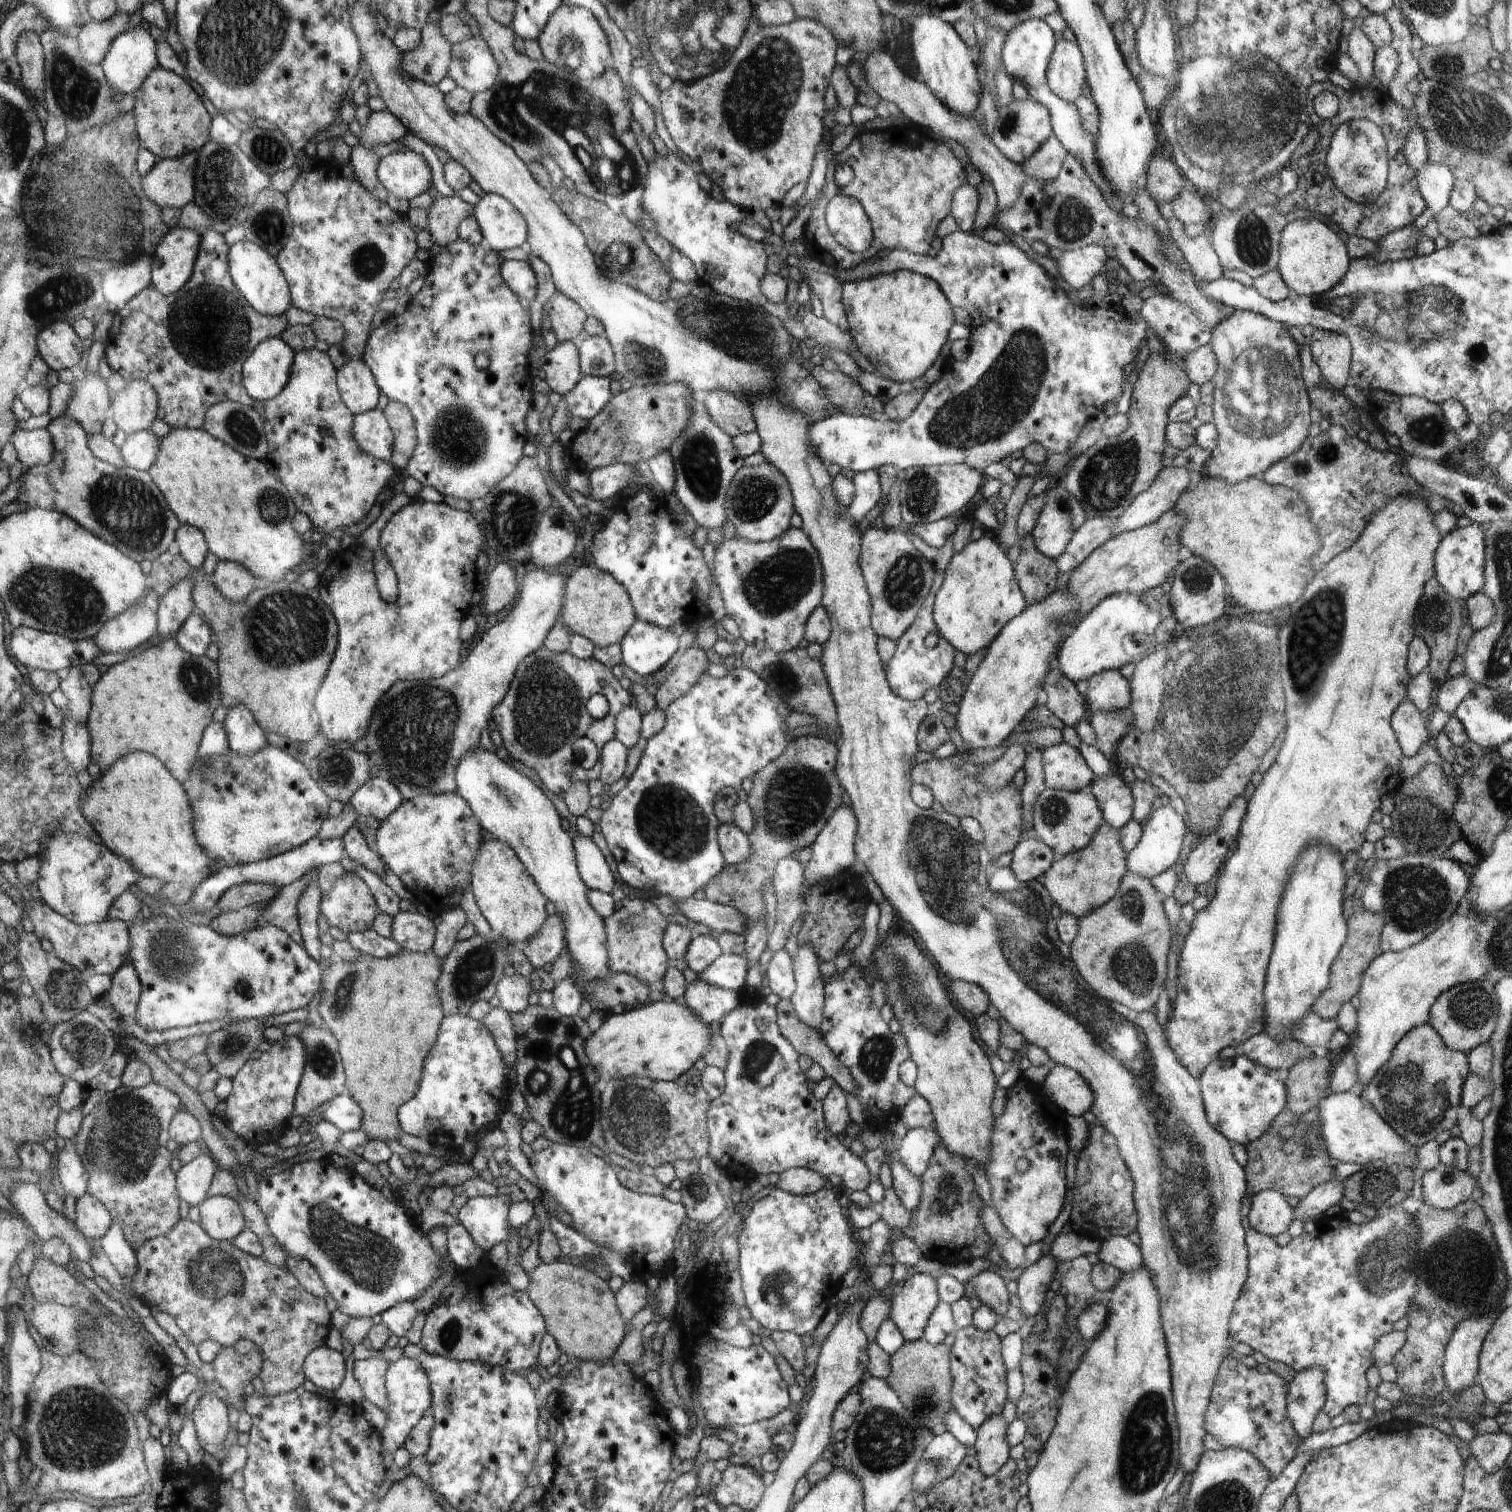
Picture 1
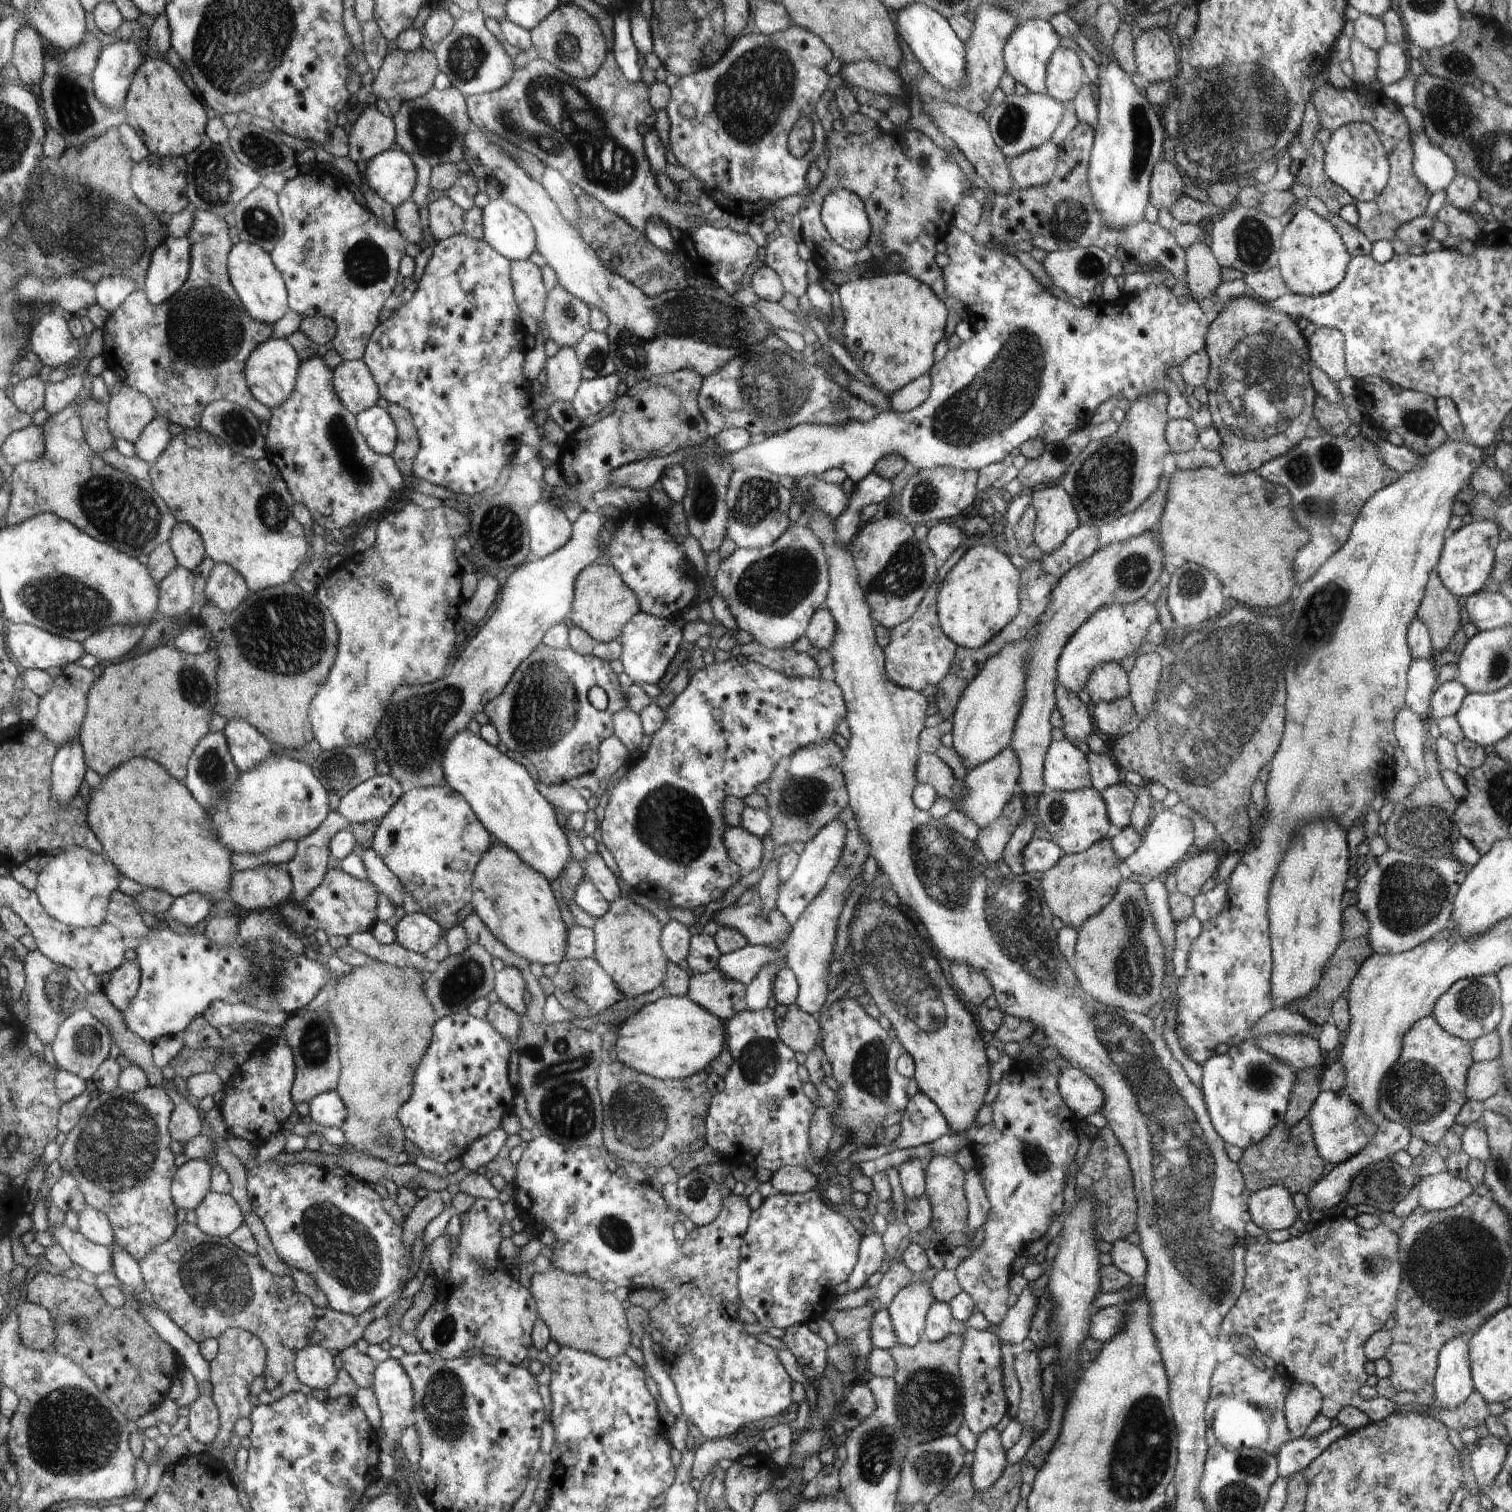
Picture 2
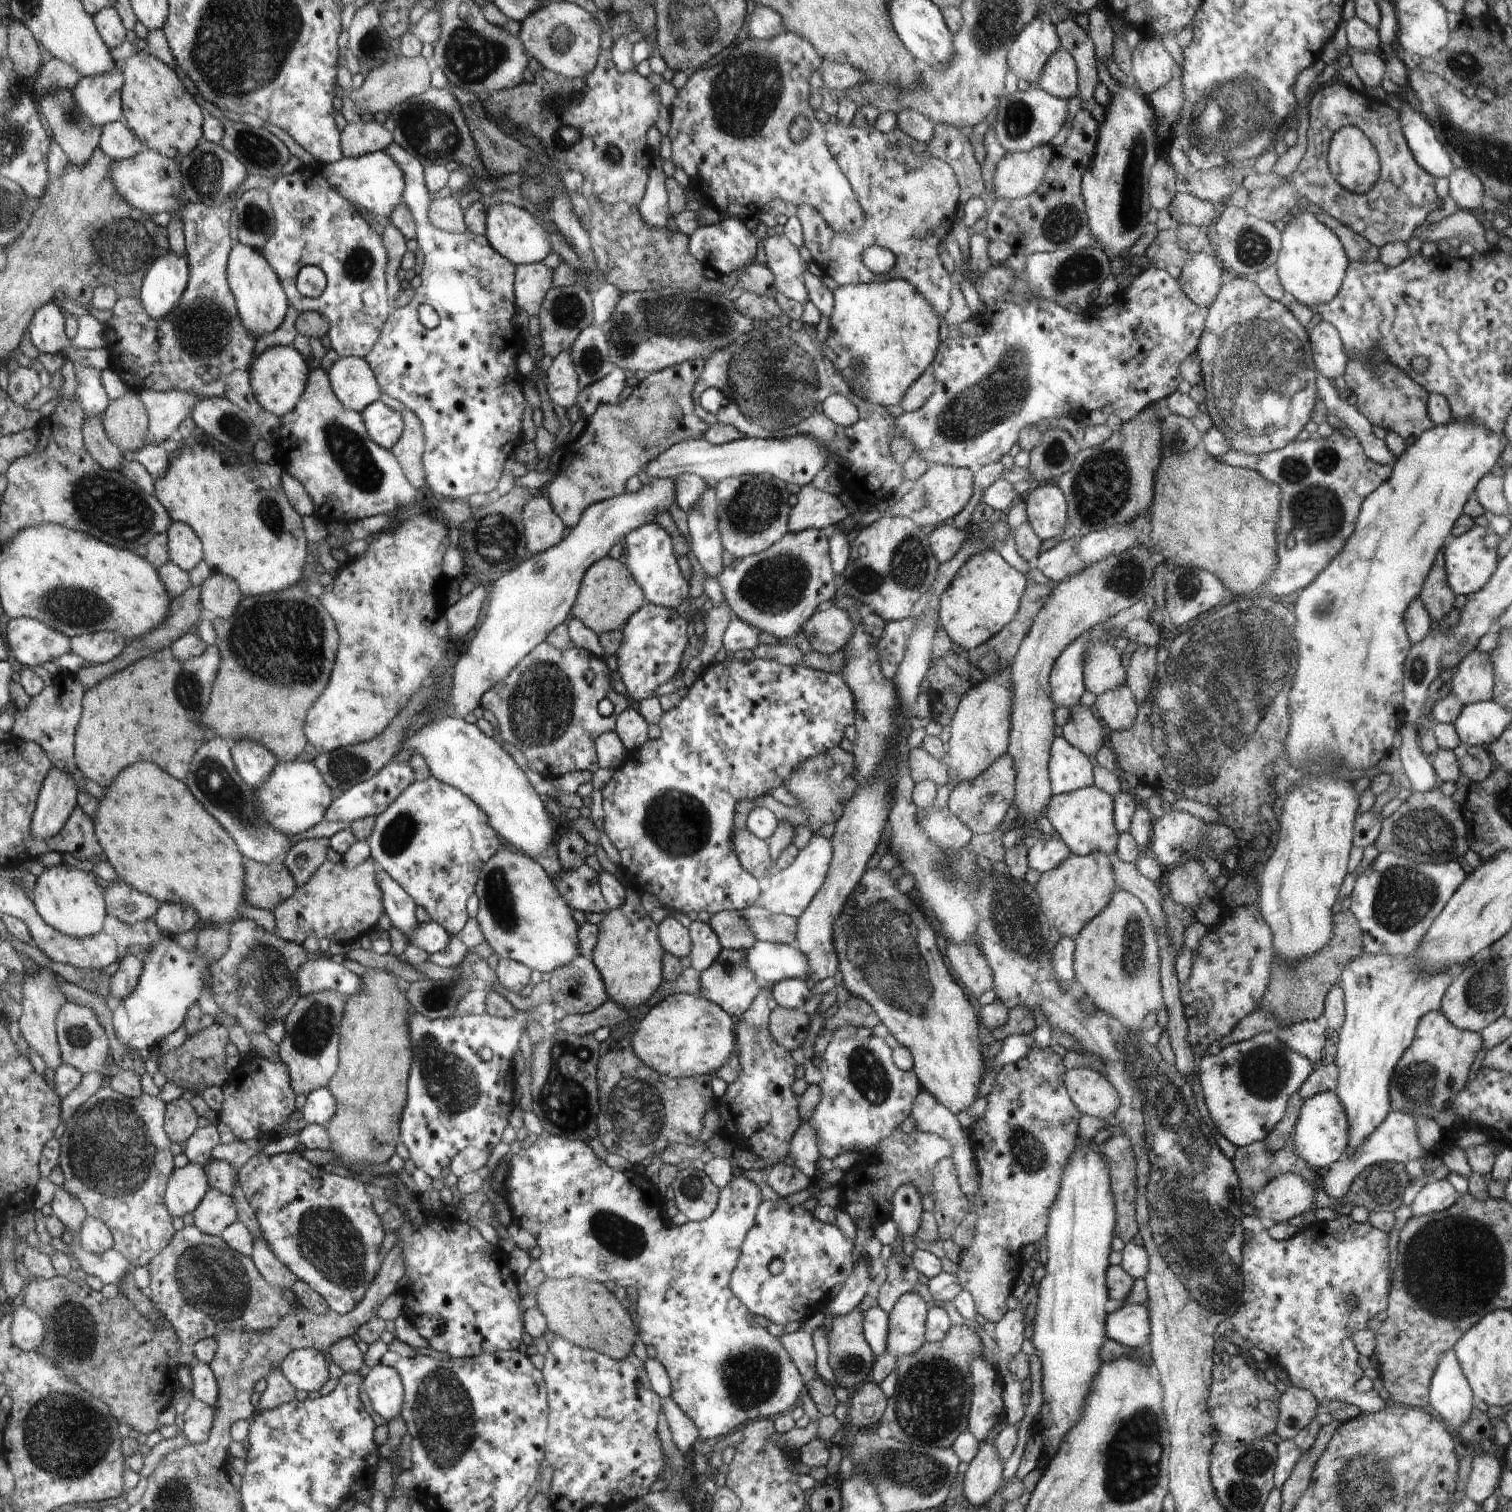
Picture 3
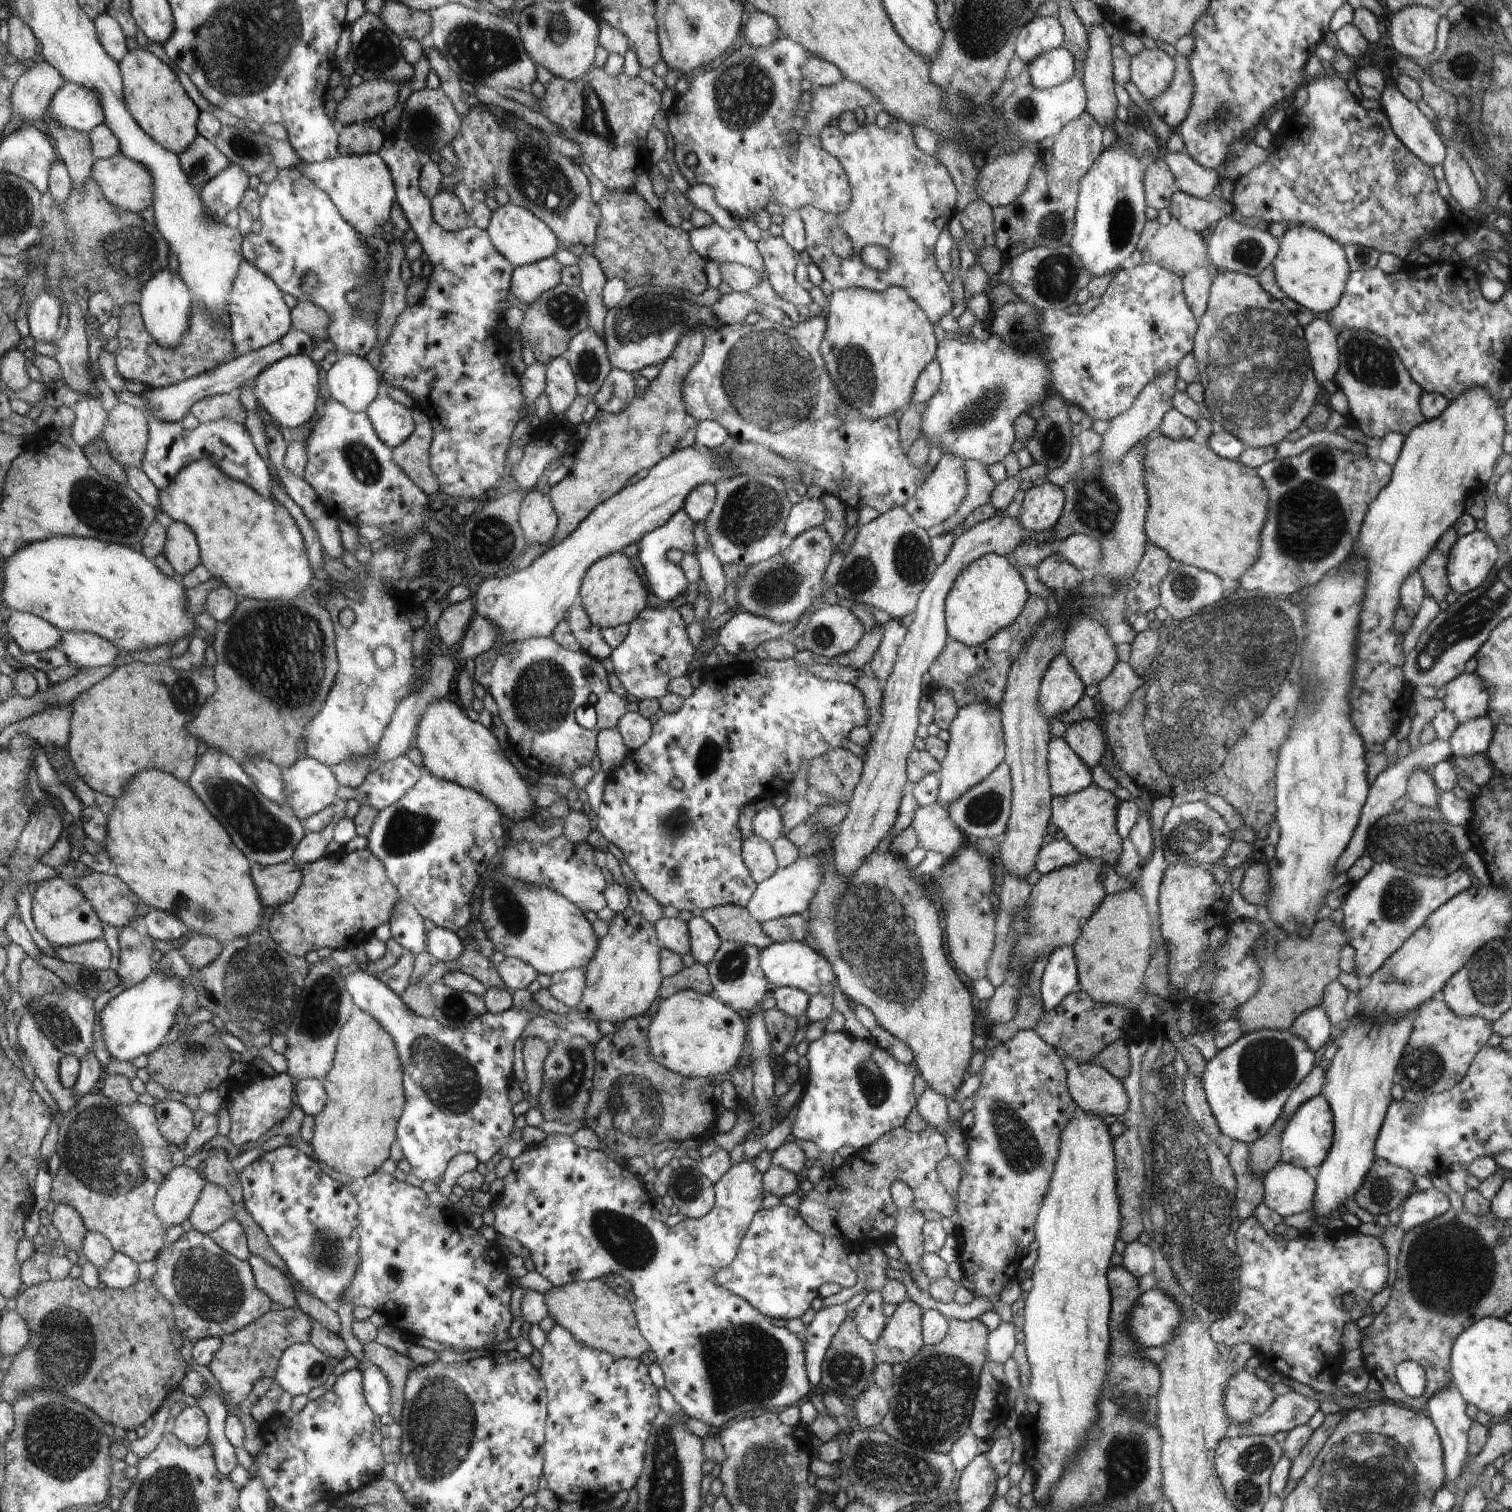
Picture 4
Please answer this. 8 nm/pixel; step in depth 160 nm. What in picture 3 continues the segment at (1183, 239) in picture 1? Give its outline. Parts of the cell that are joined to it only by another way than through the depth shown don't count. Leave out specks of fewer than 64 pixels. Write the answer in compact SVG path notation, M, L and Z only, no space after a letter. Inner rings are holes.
M1199 252L1186 260L1186 264L1182 268L1182 274L1176 280L1189 300L1192 300L1198 308L1207 310L1214 303L1218 295L1218 290L1223 286L1222 271L1222 266L1215 257Z

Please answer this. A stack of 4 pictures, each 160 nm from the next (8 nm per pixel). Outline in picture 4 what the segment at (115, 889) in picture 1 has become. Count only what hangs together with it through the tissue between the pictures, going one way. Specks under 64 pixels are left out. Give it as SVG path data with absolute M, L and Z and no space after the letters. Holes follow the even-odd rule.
M60 874L38 885L33 893L33 913L40 932L45 934L56 948L87 943L104 936L103 920L85 890L80 884L70 884Z

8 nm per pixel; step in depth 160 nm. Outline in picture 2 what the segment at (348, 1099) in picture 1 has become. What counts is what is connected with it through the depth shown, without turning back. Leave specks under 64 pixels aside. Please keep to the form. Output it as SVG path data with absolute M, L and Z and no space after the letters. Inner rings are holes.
M336 1090L322 1093L308 1104L312 1120L322 1126L333 1126L340 1129L346 1120L346 1105L341 1101Z

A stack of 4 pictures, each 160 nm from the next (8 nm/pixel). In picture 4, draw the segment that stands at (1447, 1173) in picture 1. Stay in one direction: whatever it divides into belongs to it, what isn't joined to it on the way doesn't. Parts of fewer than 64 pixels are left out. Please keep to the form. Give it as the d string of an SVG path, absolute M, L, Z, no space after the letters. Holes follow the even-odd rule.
M1432 1187L1409 1195L1401 1209L1401 1219L1394 1226L1406 1232L1444 1214L1451 1209L1451 1204L1446 1193Z

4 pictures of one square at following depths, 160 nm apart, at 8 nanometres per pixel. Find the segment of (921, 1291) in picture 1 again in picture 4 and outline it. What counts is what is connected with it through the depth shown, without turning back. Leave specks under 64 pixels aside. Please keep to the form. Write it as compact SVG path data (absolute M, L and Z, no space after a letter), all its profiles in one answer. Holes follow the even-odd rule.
M909 1300L899 1304L888 1318L881 1338L875 1342L877 1363L894 1365L912 1359L925 1343L920 1322L923 1322L923 1314L918 1304Z

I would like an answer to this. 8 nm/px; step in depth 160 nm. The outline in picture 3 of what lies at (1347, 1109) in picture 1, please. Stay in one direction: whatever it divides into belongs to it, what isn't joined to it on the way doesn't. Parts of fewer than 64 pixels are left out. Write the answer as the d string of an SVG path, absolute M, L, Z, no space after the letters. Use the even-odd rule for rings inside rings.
M1322 1092L1305 1100L1292 1136L1292 1146L1295 1154L1309 1167L1321 1172L1327 1171L1349 1152L1348 1118L1335 1092Z

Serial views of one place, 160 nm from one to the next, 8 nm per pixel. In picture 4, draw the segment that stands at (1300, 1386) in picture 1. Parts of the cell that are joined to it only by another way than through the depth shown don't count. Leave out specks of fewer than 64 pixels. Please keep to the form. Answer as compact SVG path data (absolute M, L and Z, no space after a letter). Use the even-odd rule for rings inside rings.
M1292 1390L1278 1395L1266 1412L1242 1426L1247 1426L1254 1435L1273 1436L1278 1432L1288 1432L1297 1426L1308 1424L1308 1420L1318 1409L1319 1402L1316 1398L1305 1397Z

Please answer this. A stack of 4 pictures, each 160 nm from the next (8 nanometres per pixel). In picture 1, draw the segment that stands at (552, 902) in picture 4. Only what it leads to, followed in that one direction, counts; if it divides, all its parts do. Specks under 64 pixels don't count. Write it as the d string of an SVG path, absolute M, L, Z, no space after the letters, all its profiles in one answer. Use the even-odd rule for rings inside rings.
M488 837L481 844L473 863L470 886L478 908L489 922L494 936L504 938L510 945L530 940L545 923L548 916L545 893L508 843Z

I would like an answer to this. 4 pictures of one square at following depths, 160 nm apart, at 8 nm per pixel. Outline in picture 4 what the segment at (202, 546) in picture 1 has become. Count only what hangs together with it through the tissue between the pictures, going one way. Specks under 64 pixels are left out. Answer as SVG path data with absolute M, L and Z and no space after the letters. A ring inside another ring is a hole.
M175 520L168 532L165 554L178 576L187 575L203 564L198 535L189 524Z

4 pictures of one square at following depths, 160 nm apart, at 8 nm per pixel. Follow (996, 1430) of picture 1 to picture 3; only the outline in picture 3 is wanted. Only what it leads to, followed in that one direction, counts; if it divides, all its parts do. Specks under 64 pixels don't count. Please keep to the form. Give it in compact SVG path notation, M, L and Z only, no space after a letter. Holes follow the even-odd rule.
M990 1442L980 1443L976 1457L963 1470L964 1492L970 1504L980 1507L990 1500L1002 1486L1002 1462L996 1446Z

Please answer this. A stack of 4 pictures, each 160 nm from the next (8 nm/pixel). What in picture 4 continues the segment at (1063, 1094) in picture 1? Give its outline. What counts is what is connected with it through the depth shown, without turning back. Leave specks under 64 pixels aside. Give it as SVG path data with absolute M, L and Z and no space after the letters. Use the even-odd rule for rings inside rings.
M1072 1058L1065 1065L1069 1069L1070 1092L1079 1110L1100 1118L1123 1118L1129 1103L1123 1081L1100 1065L1080 1063Z

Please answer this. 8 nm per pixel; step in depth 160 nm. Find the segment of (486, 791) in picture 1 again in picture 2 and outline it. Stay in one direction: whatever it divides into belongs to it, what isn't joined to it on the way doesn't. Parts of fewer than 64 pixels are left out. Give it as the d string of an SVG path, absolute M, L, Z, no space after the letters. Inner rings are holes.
M467 729L450 740L442 768L445 784L465 797L496 842L512 849L547 880L559 879L569 863L570 846L556 822L554 808L540 795L524 766L510 760L496 746Z

